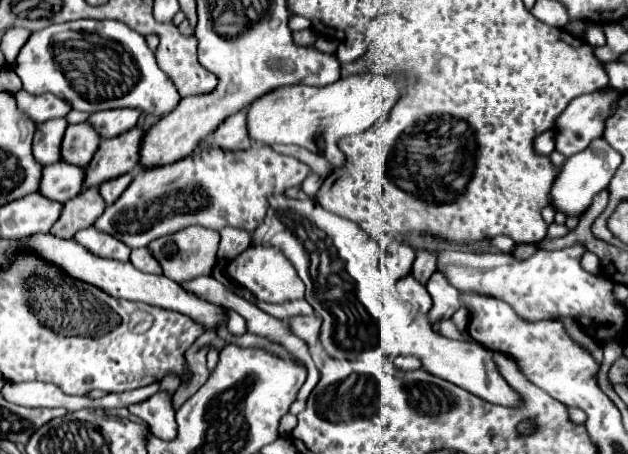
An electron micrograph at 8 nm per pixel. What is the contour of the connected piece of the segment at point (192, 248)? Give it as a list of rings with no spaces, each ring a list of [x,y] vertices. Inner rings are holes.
[[[190,225],[186,229],[172,233],[172,235],[164,235],[160,239],[154,239],[148,247],[152,249],[152,255],[160,261],[164,275],[176,283],[184,283],[184,281],[192,281],[202,275],[212,275],[212,269],[216,265],[218,243],[220,243],[218,231],[212,231],[208,227],[200,227],[200,225]]]

